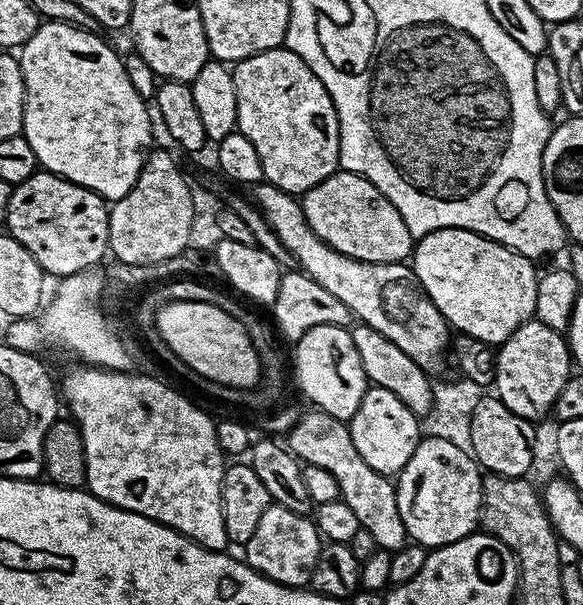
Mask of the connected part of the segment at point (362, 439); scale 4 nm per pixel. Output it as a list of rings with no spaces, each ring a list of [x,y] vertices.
[[[370,385],[356,412],[348,419],[347,425],[355,448],[359,448],[359,456],[363,456],[363,460],[367,460],[367,464],[371,464],[375,472],[396,476],[405,467],[407,460],[411,460],[417,447],[419,441],[417,422],[418,415],[412,414],[407,404],[399,400],[399,396],[387,392],[387,388]]]

